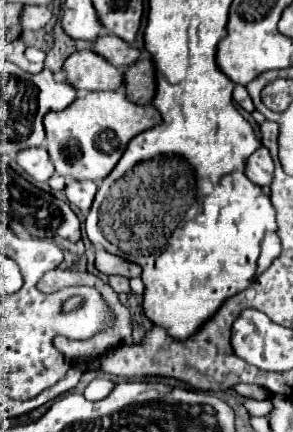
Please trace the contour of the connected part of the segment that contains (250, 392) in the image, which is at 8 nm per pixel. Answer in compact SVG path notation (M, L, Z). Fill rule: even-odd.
M240 384L240 386L236 386L236 392L242 394L242 396L246 396L246 398L254 398L254 400L266 398L266 390L260 388L260 386L246 386L246 384Z

